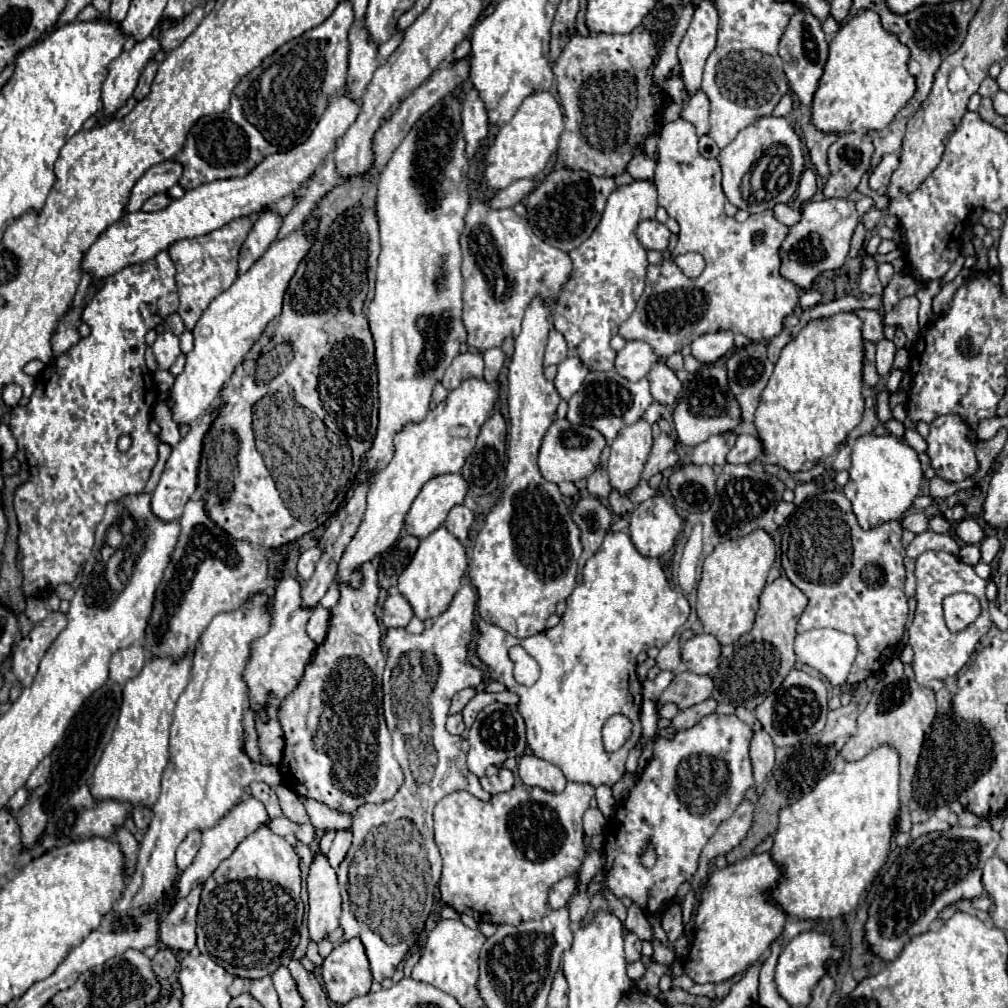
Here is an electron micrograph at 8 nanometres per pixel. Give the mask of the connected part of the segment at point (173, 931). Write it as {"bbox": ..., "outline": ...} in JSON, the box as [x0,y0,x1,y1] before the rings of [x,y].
{"bbox":[160,886,202,952],"outline":[[[196,886],[186,898],[182,898],[166,918],[160,922],[160,940],[174,950],[190,952],[196,946],[196,910],[200,902],[202,886]]]}

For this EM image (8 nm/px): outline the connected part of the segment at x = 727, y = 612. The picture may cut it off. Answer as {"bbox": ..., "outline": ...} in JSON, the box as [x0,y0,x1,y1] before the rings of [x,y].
{"bbox":[696,530,776,646],"outline":[[[756,530],[756,532],[750,532],[744,538],[718,544],[714,548],[714,552],[704,560],[702,578],[698,582],[696,612],[698,612],[698,620],[700,620],[702,628],[704,628],[704,632],[716,636],[716,640],[722,646],[734,644],[744,632],[748,632],[752,628],[754,616],[756,616],[756,610],[758,610],[758,598],[762,594],[762,588],[766,584],[766,574],[772,568],[774,558],[776,558],[776,546],[774,546],[772,538],[764,530]]]}

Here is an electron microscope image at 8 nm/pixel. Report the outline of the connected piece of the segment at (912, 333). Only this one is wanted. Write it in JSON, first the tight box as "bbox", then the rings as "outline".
{"bbox":[884,296,920,344],"outline":[[[908,296],[902,302],[898,302],[892,312],[884,314],[884,322],[888,326],[892,326],[892,328],[902,326],[902,330],[908,338],[908,344],[912,344],[918,336],[918,306],[920,306],[918,298]]]}

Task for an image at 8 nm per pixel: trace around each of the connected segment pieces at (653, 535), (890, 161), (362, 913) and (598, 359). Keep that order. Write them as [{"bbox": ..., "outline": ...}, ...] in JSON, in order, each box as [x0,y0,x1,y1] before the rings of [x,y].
[{"bbox":[628,496,682,558],"outline":[[[664,496],[648,498],[630,512],[628,534],[642,556],[658,558],[666,554],[674,546],[680,530],[682,520]]]},{"bbox":[868,154,898,190],"outline":[[[884,154],[878,166],[870,172],[868,184],[872,190],[884,190],[890,182],[892,172],[898,168],[898,154]]]},{"bbox":[338,796,432,982],"outline":[[[396,796],[386,804],[356,808],[352,812],[354,840],[338,866],[338,884],[342,890],[340,928],[344,930],[344,940],[362,940],[376,982],[392,978],[394,970],[416,944],[416,930],[420,934],[432,910],[432,896],[426,890],[430,862],[416,824],[402,816],[404,804]]]},{"bbox":[554,180,656,370],"outline":[[[632,180],[632,184],[618,186],[608,196],[602,218],[584,244],[570,252],[572,274],[560,290],[554,304],[554,328],[564,334],[568,356],[578,356],[588,370],[612,370],[616,352],[610,348],[610,338],[620,324],[634,312],[636,302],[644,290],[646,280],[646,250],[636,238],[640,220],[656,216],[656,186],[650,180]]]}]

